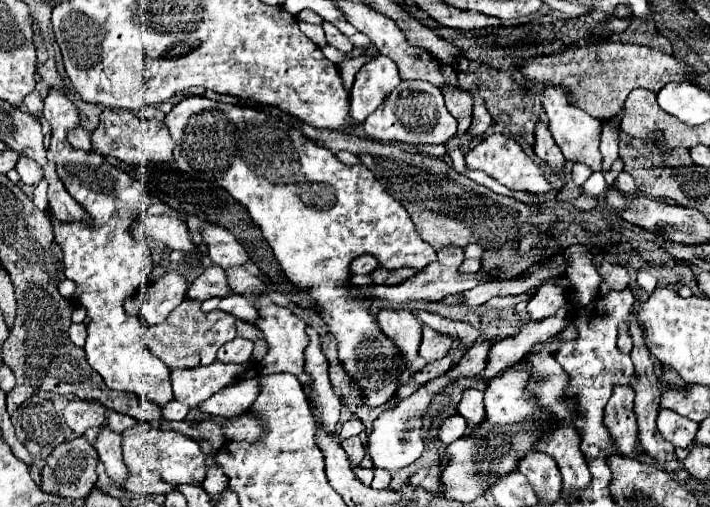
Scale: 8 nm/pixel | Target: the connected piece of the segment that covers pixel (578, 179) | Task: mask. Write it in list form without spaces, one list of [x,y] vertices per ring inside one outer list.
[[[575,163],[575,165],[573,165],[573,173],[571,173],[571,175],[573,175],[575,185],[579,185],[579,187],[581,187],[581,185],[587,181],[587,177],[591,175],[591,169],[589,169],[587,165],[583,165],[583,163]]]

